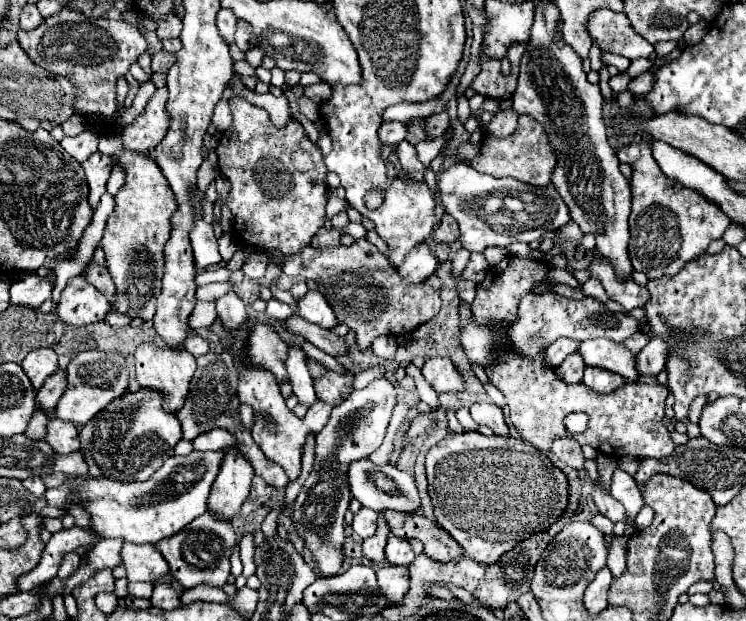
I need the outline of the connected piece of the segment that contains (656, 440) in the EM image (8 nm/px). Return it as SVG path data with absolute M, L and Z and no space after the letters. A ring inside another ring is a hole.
M502 350L498 364L492 370L486 370L490 382L506 396L510 408L510 420L520 432L522 440L538 448L540 452L550 452L554 440L574 438L580 444L590 444L600 454L606 454L614 460L624 456L634 458L664 458L676 450L676 444L670 438L668 428L662 424L664 400L668 388L660 384L646 382L626 382L610 394L592 392L586 384L562 384L554 370L542 366L542 356L538 360L526 360ZM570 412L586 412L590 422L584 434L572 436L566 432L562 420Z

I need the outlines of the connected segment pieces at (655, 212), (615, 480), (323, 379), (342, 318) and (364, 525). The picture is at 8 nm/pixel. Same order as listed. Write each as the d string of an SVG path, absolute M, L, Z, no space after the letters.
M632 142L616 150L620 162L628 162L634 170L632 188L632 214L630 214L630 260L634 270L644 272L648 278L676 276L686 262L696 260L706 252L708 244L722 238L730 224L730 218L716 206L710 204L698 192L682 188L676 180L662 174L656 160L650 156L650 146L642 142Z
M616 468L614 476L612 476L612 484L610 484L610 496L614 496L626 508L626 520L628 520L628 524L634 526L636 514L644 506L642 492L634 484L634 478L630 474L626 474L624 470Z
M326 368L322 376L314 378L316 396L322 402L326 402L326 404L330 404L334 408L334 406L342 404L342 400L344 400L342 398L342 392L352 390L352 380L354 380L354 374L352 372L340 374L340 372L334 372L334 370Z
M356 240L352 246L338 248L304 248L298 256L274 258L282 266L282 272L300 278L314 280L320 294L334 310L340 324L346 324L356 334L356 346L368 350L378 336L404 336L428 322L440 312L440 278L428 276L420 284L406 282L396 268L386 264L386 256L368 240Z
M360 508L360 512L352 520L352 530L366 540L376 532L376 518L378 514L370 512L370 508Z

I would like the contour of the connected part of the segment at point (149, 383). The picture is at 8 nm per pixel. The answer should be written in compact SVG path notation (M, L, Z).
M142 342L136 348L134 360L136 360L136 380L138 380L138 384L144 386L144 388L154 388L154 390L164 392L168 396L166 410L170 410L170 412L178 410L186 400L190 378L194 376L194 370L196 370L196 358L188 350L158 348L154 342Z

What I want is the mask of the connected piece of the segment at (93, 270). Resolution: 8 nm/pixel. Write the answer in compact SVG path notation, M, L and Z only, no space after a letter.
M90 260L86 266L86 280L90 280L90 284L94 284L110 300L110 304L114 302L114 282L110 280L110 274L104 266Z

